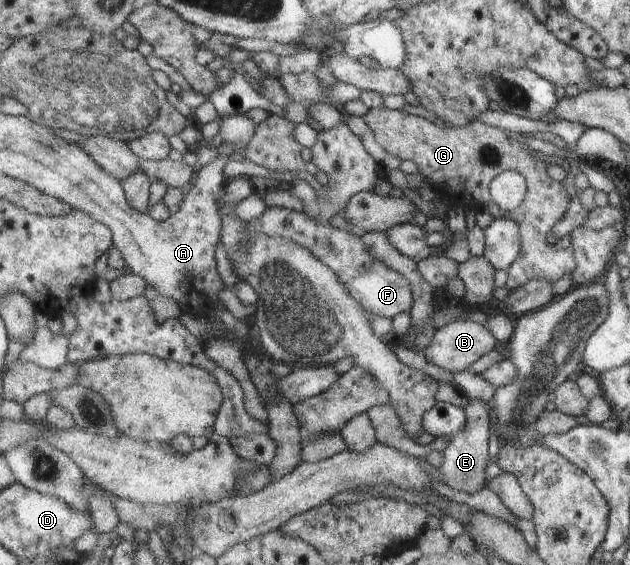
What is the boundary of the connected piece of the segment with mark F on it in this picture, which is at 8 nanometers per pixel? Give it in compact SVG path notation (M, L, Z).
M271 207L246 226L251 235L268 235L291 239L308 248L339 275L349 292L377 317L393 319L403 312L412 312L415 295L411 281L371 254L370 246L361 237L330 225L320 225L313 217L285 207Z

